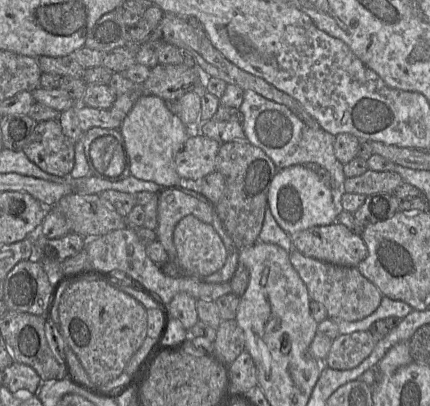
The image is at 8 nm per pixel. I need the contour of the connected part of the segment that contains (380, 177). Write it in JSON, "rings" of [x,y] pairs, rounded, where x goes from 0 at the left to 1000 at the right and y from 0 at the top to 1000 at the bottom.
{"rings":[[[856,416],[837,433],[805,436],[800,463],[807,475],[826,478],[914,478],[935,451],[935,436],[919,421]]]}

